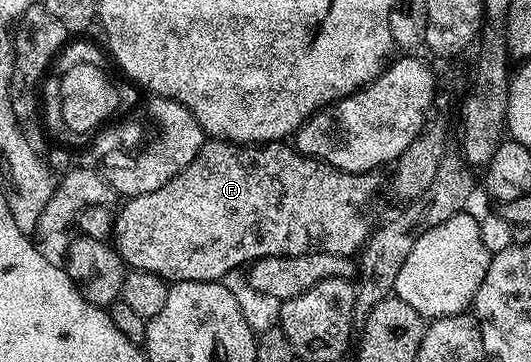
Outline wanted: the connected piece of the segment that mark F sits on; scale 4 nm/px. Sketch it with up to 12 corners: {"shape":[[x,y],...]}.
{"shape":[[206,139],[111,244],[166,282],[352,257],[373,172]]}

